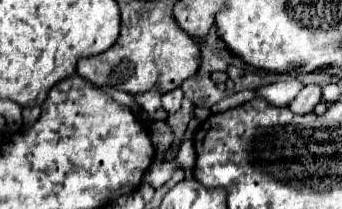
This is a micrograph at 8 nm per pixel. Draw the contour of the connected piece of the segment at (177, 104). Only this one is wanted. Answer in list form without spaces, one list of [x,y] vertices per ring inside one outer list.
[[[175,88],[173,92],[167,92],[167,94],[163,94],[163,98],[161,98],[163,108],[165,108],[169,114],[175,114],[175,112],[181,108],[181,100],[183,100],[183,90],[181,90],[181,88]]]

